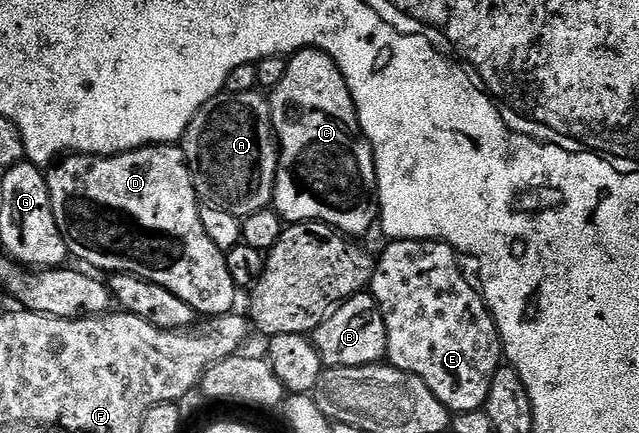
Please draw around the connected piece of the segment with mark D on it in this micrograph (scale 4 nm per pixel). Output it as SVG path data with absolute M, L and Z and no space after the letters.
M158 143L154 147L139 147L136 151L107 157L69 154L46 176L53 213L73 260L81 259L89 263L84 264L89 268L97 267L92 268L97 272L123 273L149 279L154 285L162 285L162 289L170 289L174 297L186 301L186 305L193 307L200 317L230 315L237 310L238 288L230 277L225 252L210 241L206 229L202 227L202 200L196 194L183 146Z

